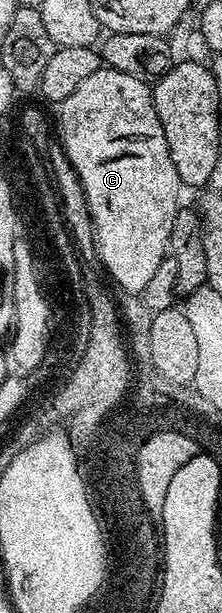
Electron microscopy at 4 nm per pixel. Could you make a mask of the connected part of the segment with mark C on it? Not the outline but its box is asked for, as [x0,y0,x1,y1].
[56,66,180,294]

